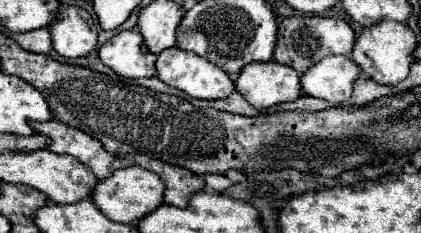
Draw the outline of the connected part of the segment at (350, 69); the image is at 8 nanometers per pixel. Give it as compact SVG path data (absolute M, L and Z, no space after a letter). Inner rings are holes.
M328 55L300 77L302 93L330 103L342 103L352 95L352 83L358 79L360 69L350 57Z

